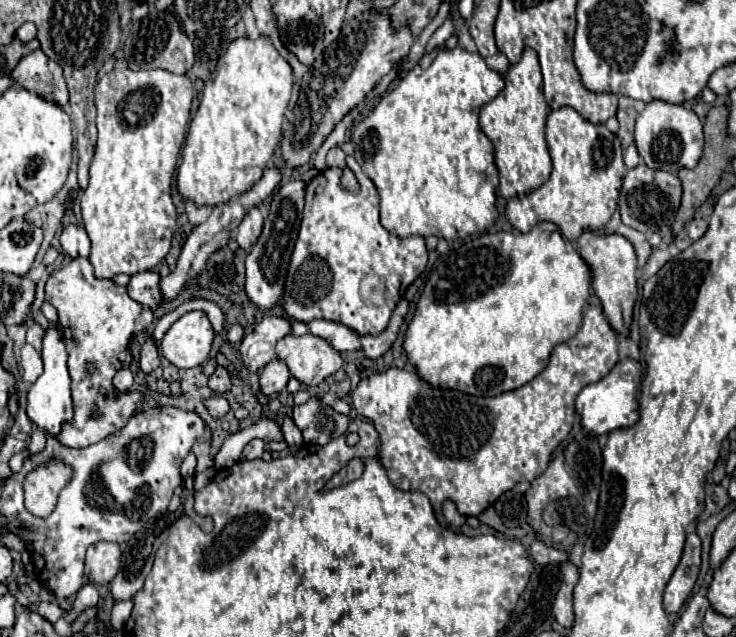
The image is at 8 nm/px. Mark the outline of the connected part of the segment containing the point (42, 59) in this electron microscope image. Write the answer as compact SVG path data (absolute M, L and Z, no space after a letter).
M33 50L31 54L23 56L11 76L15 80L15 86L21 86L61 106L69 104L63 68L57 62L49 60L41 50Z

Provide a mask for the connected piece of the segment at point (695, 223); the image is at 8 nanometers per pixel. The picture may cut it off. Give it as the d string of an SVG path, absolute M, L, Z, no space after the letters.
M701 216L693 218L693 220L691 220L691 224L689 224L689 228L687 228L689 238L691 238L691 240L699 240L705 232L707 232L707 222L705 222Z

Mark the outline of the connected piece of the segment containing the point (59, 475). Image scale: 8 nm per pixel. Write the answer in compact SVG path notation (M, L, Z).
M49 460L33 468L23 482L25 506L35 516L49 516L57 504L59 492L73 478L73 470L63 460Z

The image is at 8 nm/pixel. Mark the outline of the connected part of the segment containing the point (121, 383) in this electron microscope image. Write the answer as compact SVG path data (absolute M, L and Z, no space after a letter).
M121 368L115 378L113 378L113 384L117 390L129 390L133 386L133 374L129 368Z

